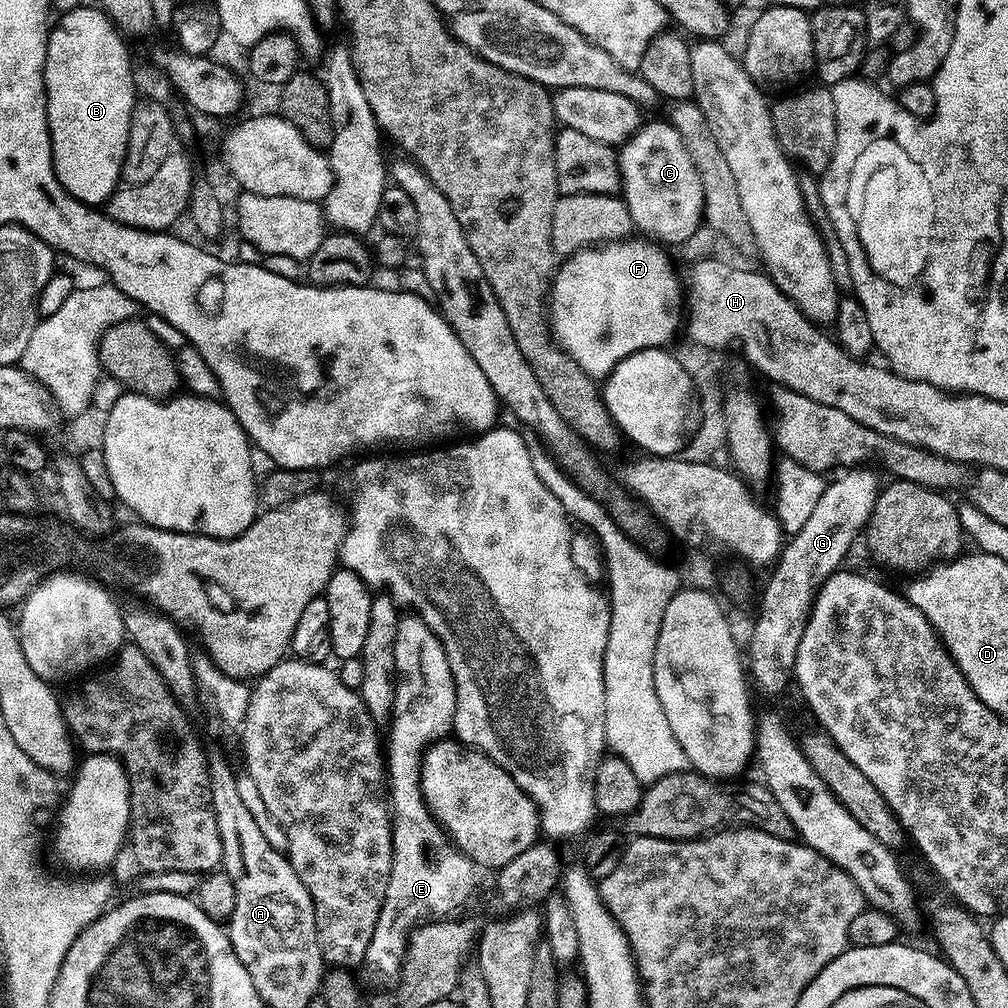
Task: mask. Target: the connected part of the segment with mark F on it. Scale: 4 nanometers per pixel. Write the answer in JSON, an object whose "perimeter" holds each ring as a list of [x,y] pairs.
{"perimeter":[[[625,238],[623,240],[613,240],[611,244],[598,244],[590,248],[581,248],[579,252],[567,257],[563,261],[564,264],[555,269],[552,286],[550,289],[550,327],[553,336],[556,337],[556,343],[564,349],[564,352],[570,354],[570,358],[574,358],[574,362],[578,362],[578,366],[582,366],[582,370],[586,375],[593,378],[607,378],[614,366],[618,366],[618,362],[622,362],[622,358],[626,358],[630,354],[634,354],[638,350],[646,350],[647,348],[662,348],[671,345],[672,335],[682,328],[682,280],[676,277],[676,268],[672,265],[672,260],[663,252],[659,243],[653,242],[648,238]]]}

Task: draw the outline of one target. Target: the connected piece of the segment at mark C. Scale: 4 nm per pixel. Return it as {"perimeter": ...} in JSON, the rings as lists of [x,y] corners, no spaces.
{"perimeter":[[[667,119],[652,120],[641,123],[640,128],[629,140],[625,140],[618,152],[620,162],[620,182],[622,199],[627,204],[632,215],[633,225],[640,228],[647,237],[658,242],[680,244],[688,240],[704,220],[704,186],[702,178],[696,169],[694,158],[682,134]]]}

